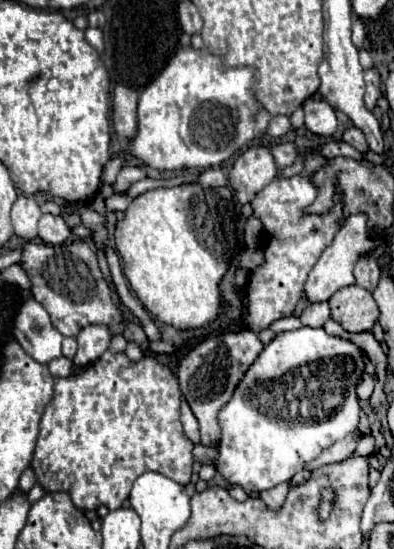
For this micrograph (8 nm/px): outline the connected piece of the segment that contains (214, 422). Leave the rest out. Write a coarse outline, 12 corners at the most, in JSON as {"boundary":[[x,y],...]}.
{"boundary":[[240,330],[180,360],[180,392],[204,446],[264,344]]}

